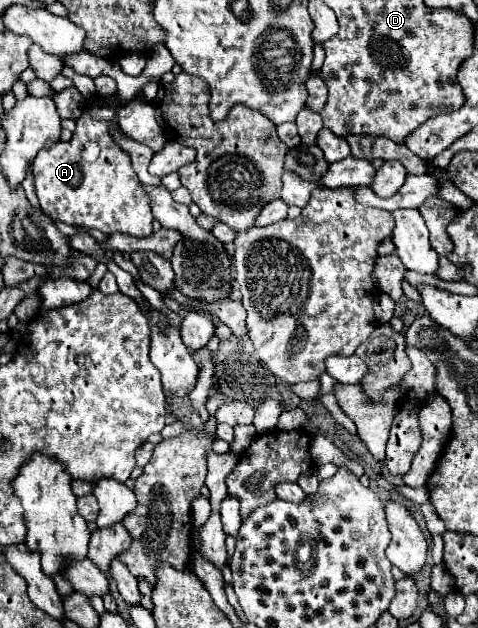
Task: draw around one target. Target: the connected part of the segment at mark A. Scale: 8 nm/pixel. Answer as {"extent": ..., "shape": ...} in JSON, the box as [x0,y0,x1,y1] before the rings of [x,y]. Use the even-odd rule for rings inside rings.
{"extent":[33,111,153,237],"shape":[[[87,111],[77,119],[77,131],[69,143],[57,141],[37,153],[33,177],[41,211],[53,221],[99,229],[105,235],[119,231],[147,237],[153,231],[149,199],[133,173],[131,157],[111,139],[109,125],[91,119]]]}

